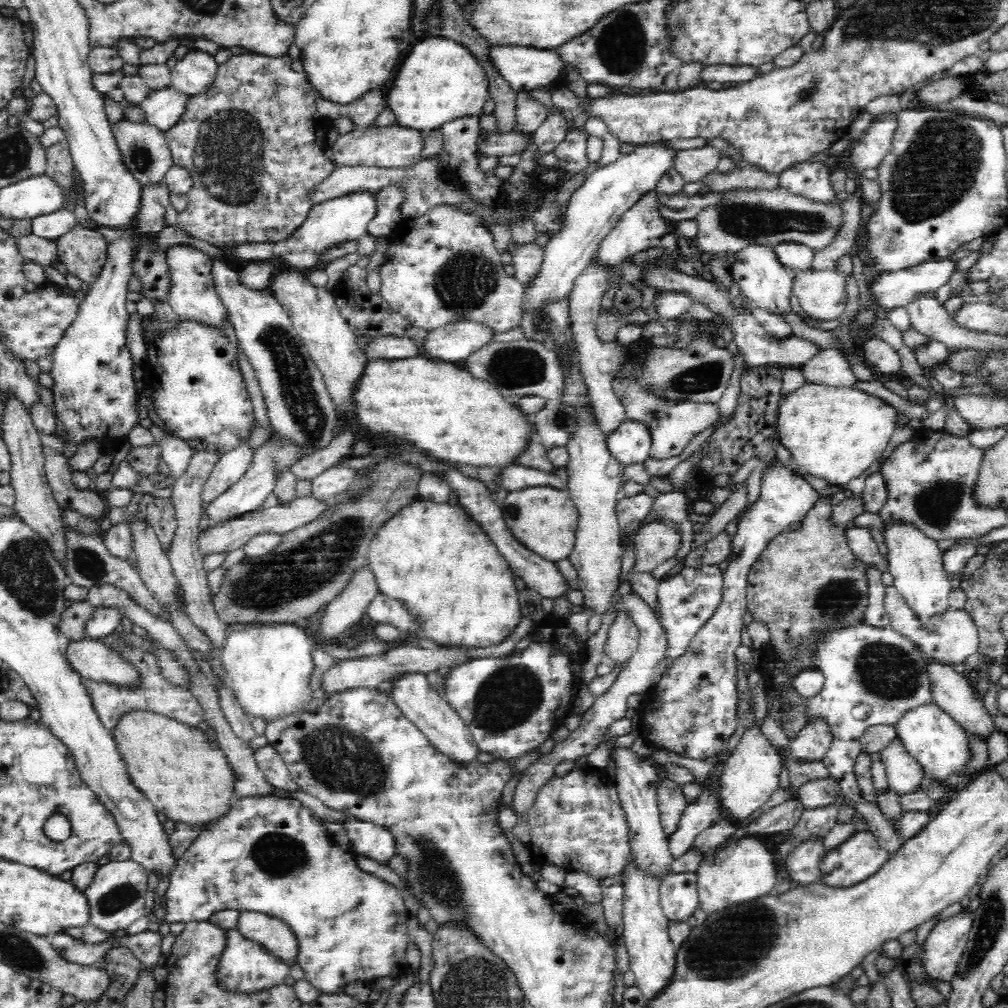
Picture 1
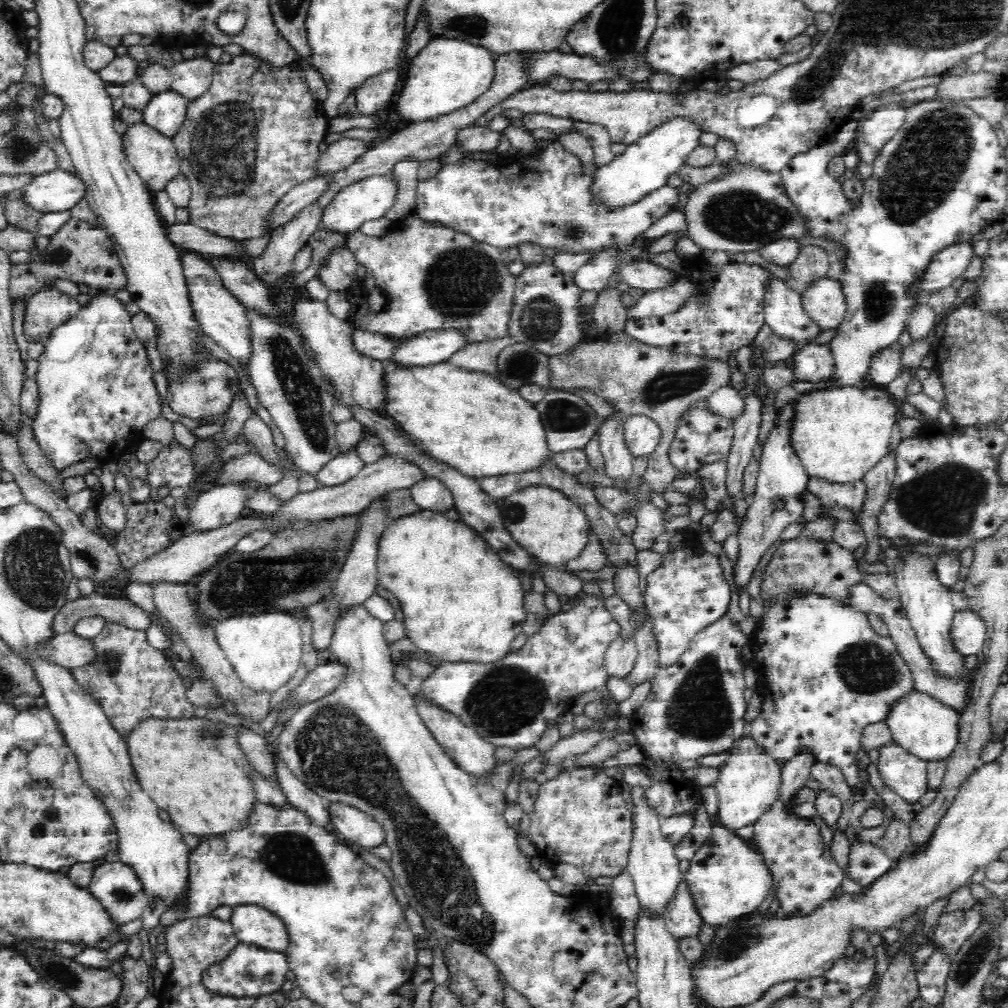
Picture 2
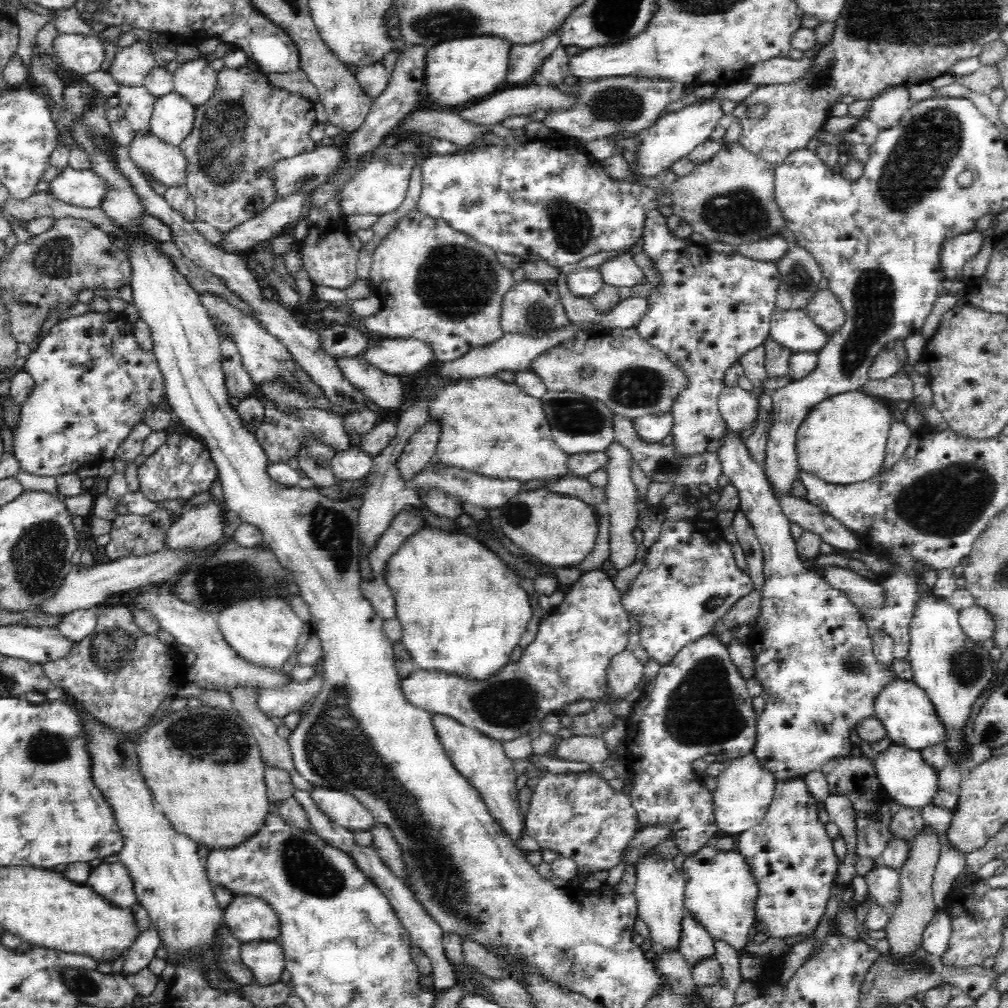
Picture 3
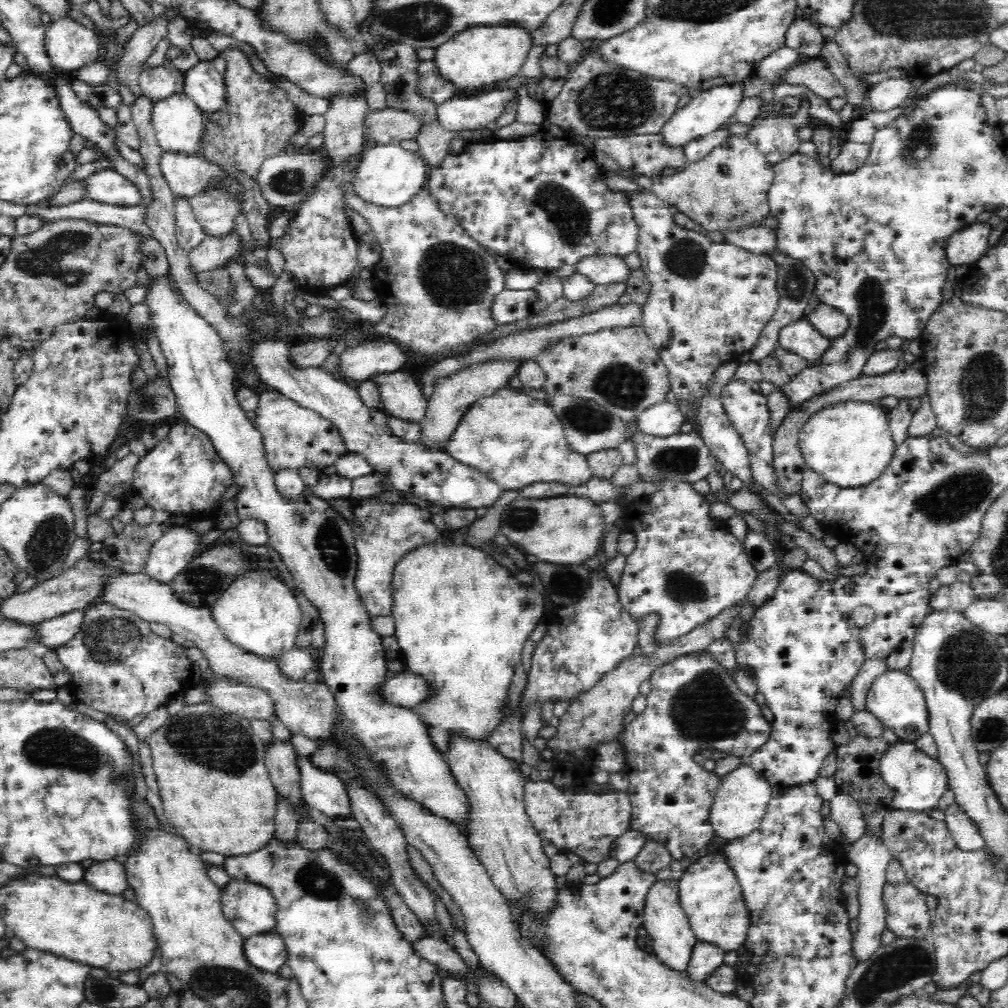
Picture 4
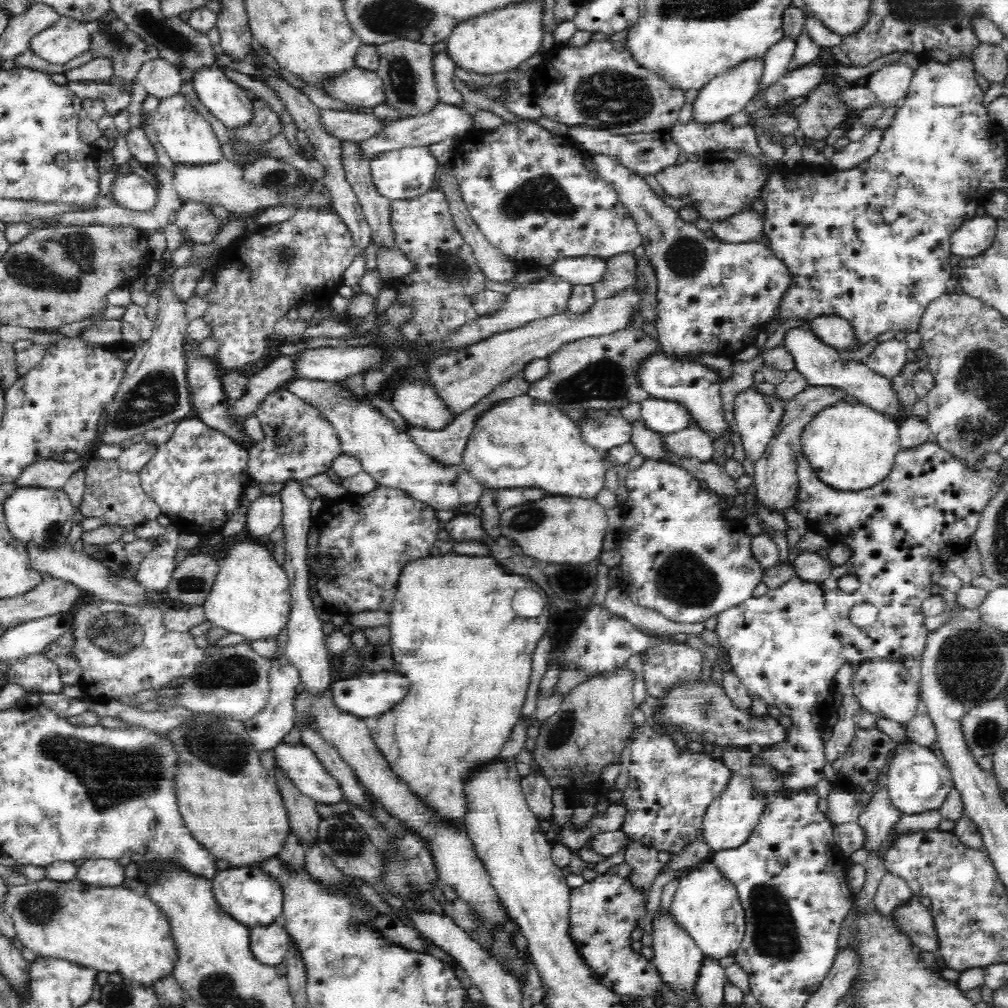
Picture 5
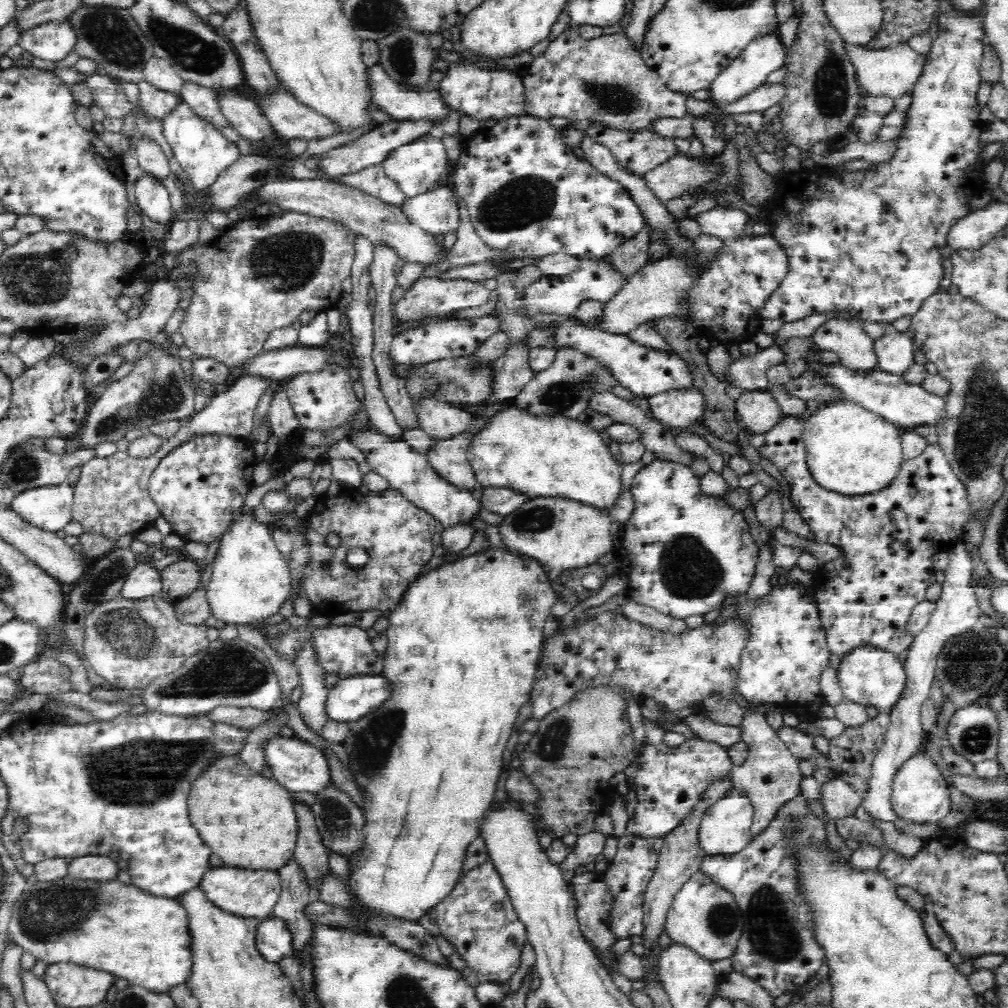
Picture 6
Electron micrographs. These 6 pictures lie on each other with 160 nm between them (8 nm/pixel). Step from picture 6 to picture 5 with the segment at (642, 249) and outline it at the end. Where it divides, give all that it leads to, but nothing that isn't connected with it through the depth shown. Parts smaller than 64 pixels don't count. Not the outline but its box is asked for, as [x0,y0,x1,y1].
[593,251,638,300]

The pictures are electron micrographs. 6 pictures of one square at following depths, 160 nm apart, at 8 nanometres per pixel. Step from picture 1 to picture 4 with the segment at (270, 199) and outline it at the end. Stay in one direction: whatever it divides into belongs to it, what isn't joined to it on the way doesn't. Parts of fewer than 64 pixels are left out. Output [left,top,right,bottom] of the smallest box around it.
[189,46,303,236]

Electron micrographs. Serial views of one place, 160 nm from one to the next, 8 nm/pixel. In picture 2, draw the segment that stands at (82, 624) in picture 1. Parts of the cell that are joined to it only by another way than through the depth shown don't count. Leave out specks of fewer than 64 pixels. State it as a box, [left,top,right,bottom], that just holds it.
[52,593,153,634]

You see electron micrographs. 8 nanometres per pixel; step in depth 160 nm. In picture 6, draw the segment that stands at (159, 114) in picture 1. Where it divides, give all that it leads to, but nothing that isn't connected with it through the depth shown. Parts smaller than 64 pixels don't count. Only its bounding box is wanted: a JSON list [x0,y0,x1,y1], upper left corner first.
[162,100,243,190]

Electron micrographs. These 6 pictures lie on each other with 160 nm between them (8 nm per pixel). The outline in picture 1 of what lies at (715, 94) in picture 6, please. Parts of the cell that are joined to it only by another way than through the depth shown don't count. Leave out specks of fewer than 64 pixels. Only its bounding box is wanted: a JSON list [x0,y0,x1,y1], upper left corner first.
[524,140,679,307]

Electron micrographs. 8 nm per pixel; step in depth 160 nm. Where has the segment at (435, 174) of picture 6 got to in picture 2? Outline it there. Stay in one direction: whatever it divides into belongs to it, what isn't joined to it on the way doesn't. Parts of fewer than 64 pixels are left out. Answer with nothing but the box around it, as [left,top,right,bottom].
[320,174,398,234]

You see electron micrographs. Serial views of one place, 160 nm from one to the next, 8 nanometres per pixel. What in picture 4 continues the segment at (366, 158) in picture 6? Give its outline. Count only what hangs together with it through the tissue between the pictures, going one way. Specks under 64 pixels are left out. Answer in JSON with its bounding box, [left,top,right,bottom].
[437,88,513,132]

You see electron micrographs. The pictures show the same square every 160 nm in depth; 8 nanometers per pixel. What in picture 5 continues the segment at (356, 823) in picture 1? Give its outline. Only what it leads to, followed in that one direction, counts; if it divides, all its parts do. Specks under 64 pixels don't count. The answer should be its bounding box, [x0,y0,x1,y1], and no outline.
[274,743,343,804]

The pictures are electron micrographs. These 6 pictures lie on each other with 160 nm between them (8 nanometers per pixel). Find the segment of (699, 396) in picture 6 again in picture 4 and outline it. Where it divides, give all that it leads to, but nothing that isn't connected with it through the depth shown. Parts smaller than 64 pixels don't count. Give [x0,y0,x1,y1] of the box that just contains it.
[636,400,687,436]

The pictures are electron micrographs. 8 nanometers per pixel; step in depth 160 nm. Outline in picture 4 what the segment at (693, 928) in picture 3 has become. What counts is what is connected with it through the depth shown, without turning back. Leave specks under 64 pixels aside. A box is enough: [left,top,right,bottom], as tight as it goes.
[686,942,726,984]

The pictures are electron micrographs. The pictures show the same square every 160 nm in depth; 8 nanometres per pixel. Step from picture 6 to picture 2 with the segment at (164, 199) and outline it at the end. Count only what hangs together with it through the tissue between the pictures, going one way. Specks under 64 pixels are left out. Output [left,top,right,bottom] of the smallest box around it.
[22,168,86,213]

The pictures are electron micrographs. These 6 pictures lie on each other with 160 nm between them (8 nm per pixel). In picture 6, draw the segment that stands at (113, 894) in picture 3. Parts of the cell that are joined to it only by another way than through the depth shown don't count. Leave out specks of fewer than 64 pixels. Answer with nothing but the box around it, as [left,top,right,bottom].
[67,855,119,880]

